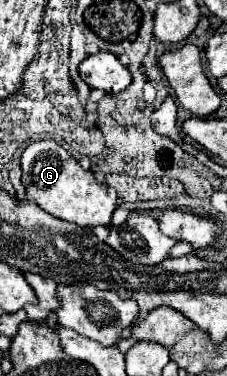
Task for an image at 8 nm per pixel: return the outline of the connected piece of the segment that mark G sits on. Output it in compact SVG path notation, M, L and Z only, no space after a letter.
M39 140L29 144L21 154L21 168L27 196L55 218L87 228L93 228L97 224L109 226L111 214L117 208L115 188L107 186L105 182L97 182L93 172L83 170L81 164L55 140Z

